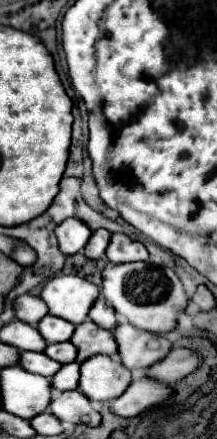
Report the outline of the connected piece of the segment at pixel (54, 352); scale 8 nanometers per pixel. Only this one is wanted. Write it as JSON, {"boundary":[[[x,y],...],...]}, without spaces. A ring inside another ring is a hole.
{"boundary":[[[69,341],[67,343],[53,343],[53,345],[47,345],[45,355],[49,355],[51,359],[65,365],[65,363],[73,363],[77,359],[77,349]]]}

